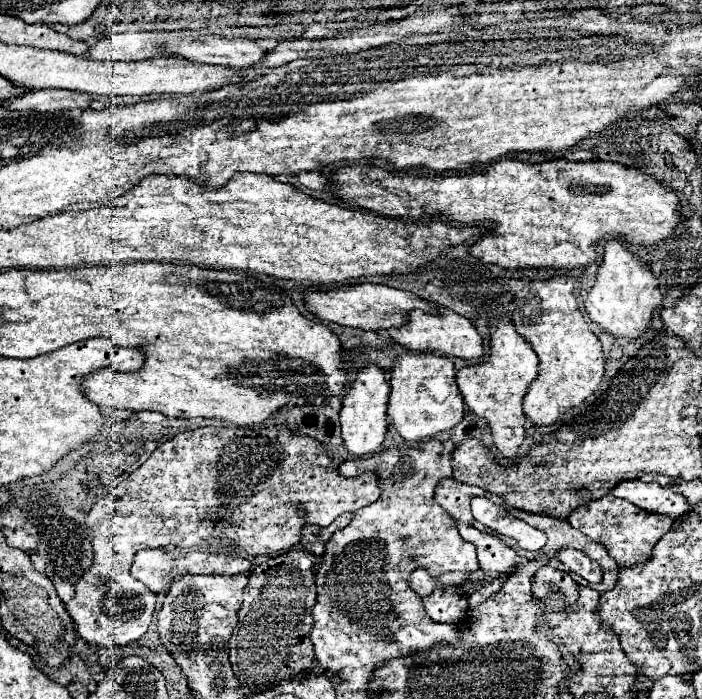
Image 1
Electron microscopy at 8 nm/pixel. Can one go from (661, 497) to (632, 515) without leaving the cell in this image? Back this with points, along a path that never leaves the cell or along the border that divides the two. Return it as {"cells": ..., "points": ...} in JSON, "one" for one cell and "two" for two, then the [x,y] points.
{"cells":"two","points":[[612,493],[618,498],[623,498],[639,506],[642,510],[666,516],[666,518],[671,518],[673,521]]}

